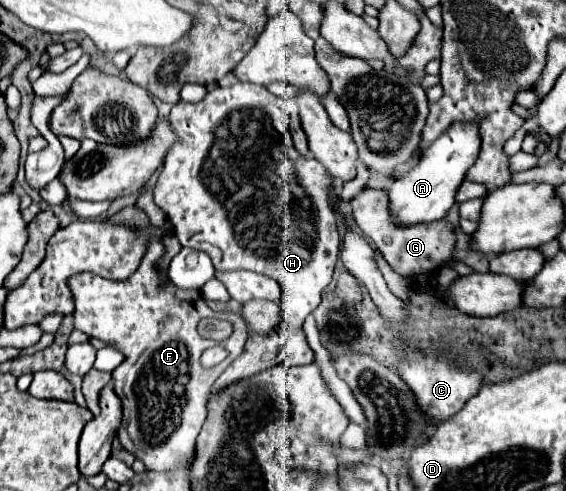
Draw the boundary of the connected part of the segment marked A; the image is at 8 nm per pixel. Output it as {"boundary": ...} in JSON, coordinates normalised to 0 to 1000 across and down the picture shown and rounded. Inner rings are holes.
{"boundary":[[[806,251],[777,283],[770,283],[749,312],[746,324],[714,360],[700,365],[686,385],[689,438],[703,462],[724,462],[749,450],[784,446],[792,426],[802,418],[802,393],[820,365],[820,348],[841,328],[848,303],[848,275],[837,251]]]}

